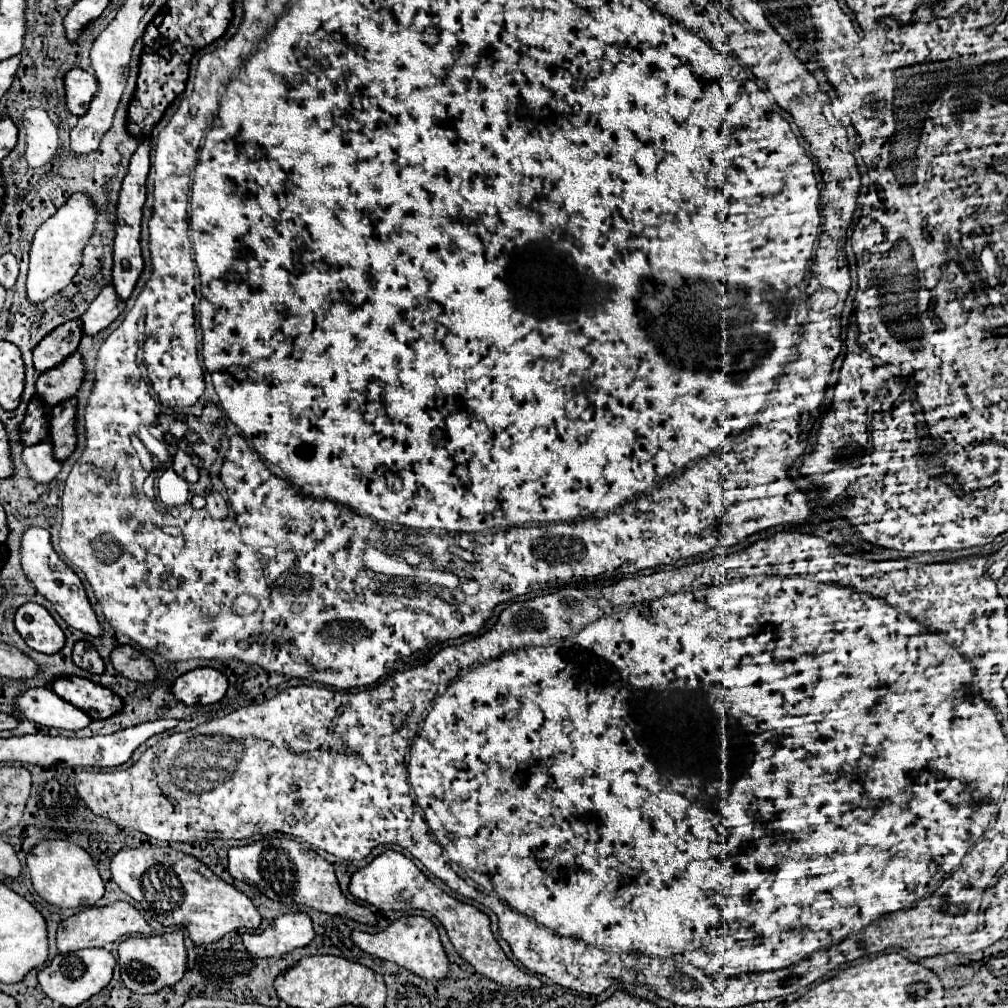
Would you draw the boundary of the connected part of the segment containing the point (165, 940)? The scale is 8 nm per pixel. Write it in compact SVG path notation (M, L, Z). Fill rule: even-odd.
M169 932L161 936L133 936L119 944L121 982L137 994L155 994L163 988L177 984L185 974L187 952L183 932Z

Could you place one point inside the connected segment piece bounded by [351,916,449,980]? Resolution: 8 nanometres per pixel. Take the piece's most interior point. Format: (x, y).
(412, 942)

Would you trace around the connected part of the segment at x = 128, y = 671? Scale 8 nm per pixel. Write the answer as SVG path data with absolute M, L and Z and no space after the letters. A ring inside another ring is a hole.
M117 646L111 654L111 662L117 668L117 672L125 678L137 682L153 682L157 678L153 660L135 650L133 646Z

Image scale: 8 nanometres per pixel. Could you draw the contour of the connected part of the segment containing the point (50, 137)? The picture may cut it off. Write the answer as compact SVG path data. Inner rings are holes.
M31 108L25 112L25 130L27 130L27 152L25 158L31 168L45 166L53 160L59 148L57 126L51 122L45 110Z

